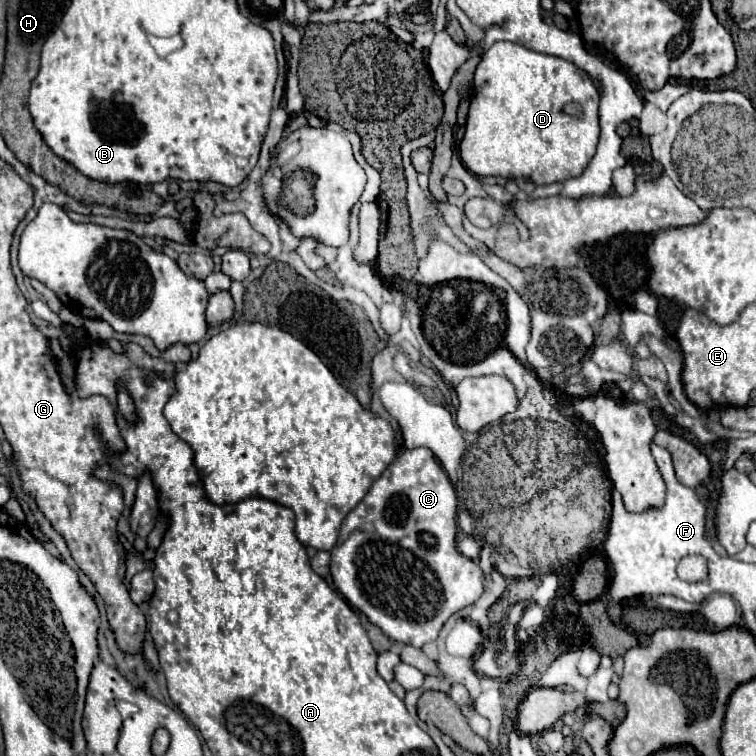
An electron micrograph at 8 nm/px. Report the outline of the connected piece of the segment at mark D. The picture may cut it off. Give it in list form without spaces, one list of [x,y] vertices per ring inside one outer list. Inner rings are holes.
[[[496,42],[484,56],[474,74],[472,104],[466,122],[466,134],[460,144],[464,166],[476,176],[526,176],[534,184],[564,182],[584,172],[598,144],[598,86],[572,62],[528,50],[514,42]]]

